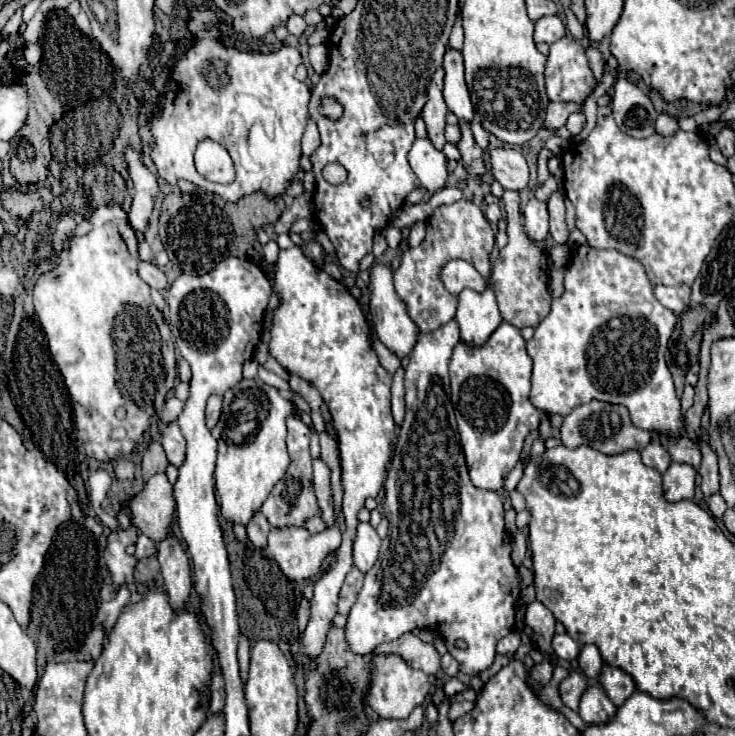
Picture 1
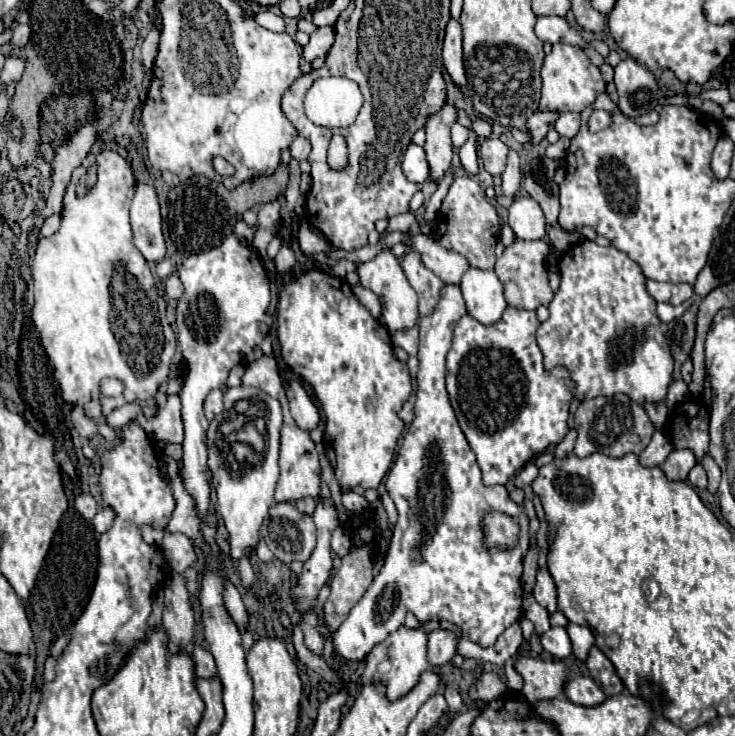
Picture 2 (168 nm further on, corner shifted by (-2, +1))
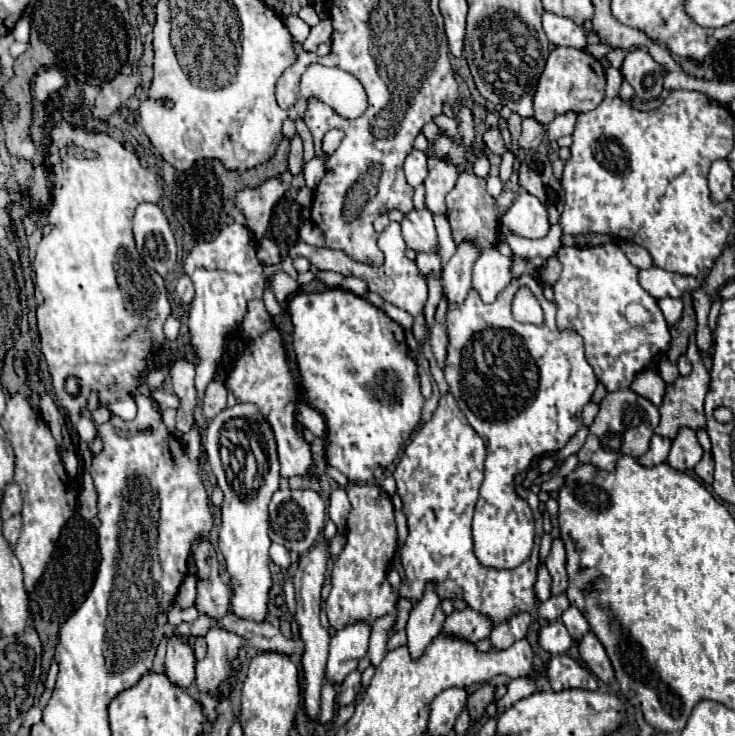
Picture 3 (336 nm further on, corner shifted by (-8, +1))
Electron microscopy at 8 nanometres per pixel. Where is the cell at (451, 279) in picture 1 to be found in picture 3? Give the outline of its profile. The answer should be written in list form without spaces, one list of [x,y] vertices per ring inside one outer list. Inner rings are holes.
[[[413,209],[401,221],[403,239],[409,249],[415,253],[433,253],[437,251],[437,233],[433,225],[433,215],[427,209]]]

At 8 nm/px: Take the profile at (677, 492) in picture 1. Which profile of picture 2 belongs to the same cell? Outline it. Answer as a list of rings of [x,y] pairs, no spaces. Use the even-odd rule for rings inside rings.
[[[673,449],[671,455],[665,459],[665,463],[661,465],[663,473],[671,479],[671,481],[687,481],[689,471],[695,467],[695,455],[691,449]]]

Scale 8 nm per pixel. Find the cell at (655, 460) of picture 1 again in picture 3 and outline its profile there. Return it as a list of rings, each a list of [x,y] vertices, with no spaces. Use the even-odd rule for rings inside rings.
[[[653,435],[649,451],[647,451],[645,455],[641,455],[637,461],[639,461],[641,465],[645,465],[645,467],[653,467],[653,465],[665,463],[665,461],[667,461],[667,455],[669,455],[669,449],[671,449],[671,439]]]

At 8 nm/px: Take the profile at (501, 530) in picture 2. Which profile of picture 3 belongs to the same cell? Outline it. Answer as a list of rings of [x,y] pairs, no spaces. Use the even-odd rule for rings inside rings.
[[[527,275],[511,281],[511,285],[491,305],[483,303],[479,295],[471,289],[463,305],[449,307],[447,331],[449,331],[449,347],[447,347],[445,379],[449,383],[449,391],[453,397],[457,397],[459,409],[463,411],[469,425],[477,431],[477,435],[485,441],[487,447],[485,479],[481,485],[481,495],[473,517],[475,555],[485,567],[513,569],[521,565],[531,555],[533,549],[533,513],[527,502],[515,495],[515,483],[513,483],[515,475],[529,469],[531,463],[543,453],[563,449],[567,441],[581,429],[581,411],[589,403],[597,387],[597,379],[591,365],[585,361],[581,337],[575,335],[573,331],[557,329],[555,305],[545,301],[541,285]],[[523,285],[529,287],[529,291],[543,307],[545,323],[541,327],[519,323],[511,315],[513,297]]]

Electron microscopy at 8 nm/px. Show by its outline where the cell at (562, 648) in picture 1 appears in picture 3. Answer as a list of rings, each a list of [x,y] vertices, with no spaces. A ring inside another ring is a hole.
[[[555,621],[555,623],[549,623],[549,625],[545,625],[541,629],[539,645],[551,655],[563,655],[563,653],[567,653],[571,649],[573,641],[569,637],[567,627],[561,621]]]

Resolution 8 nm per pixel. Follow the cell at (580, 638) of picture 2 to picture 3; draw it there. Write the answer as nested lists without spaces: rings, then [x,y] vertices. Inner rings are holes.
[[[569,607],[569,609],[561,615],[561,621],[565,623],[565,627],[567,627],[567,631],[569,631],[569,635],[571,635],[571,639],[573,639],[575,643],[579,643],[579,639],[583,639],[583,635],[587,635],[587,633],[591,631],[587,619],[585,619],[575,607]]]

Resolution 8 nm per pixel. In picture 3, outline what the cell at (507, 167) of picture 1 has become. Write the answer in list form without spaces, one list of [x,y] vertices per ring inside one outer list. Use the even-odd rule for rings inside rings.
[[[495,127],[495,129],[489,129],[489,131],[483,135],[483,139],[485,139],[487,149],[489,149],[493,155],[503,157],[503,155],[507,153],[507,145],[505,145],[505,141],[503,141],[503,137],[501,137],[501,133],[499,133],[497,127]]]

